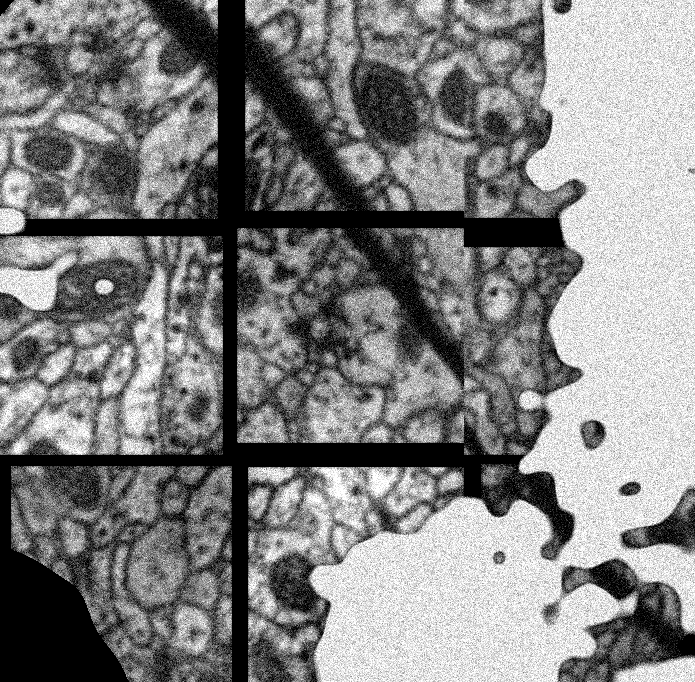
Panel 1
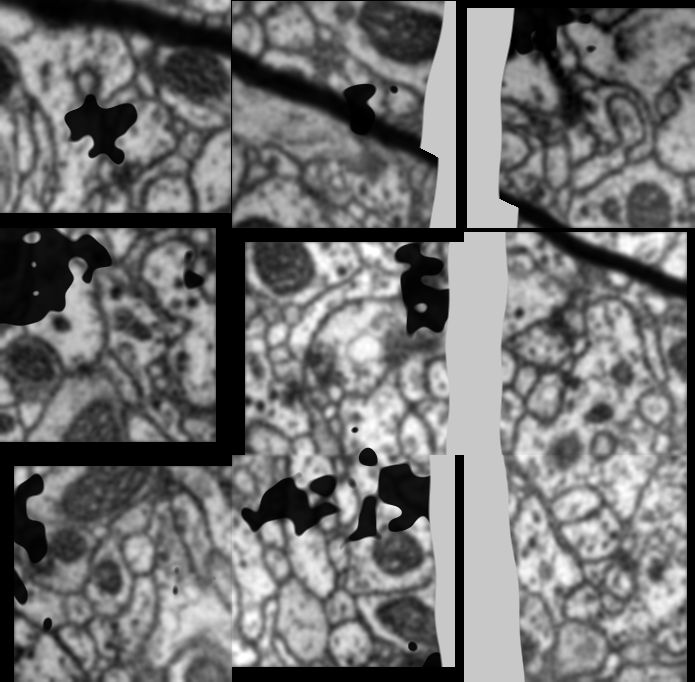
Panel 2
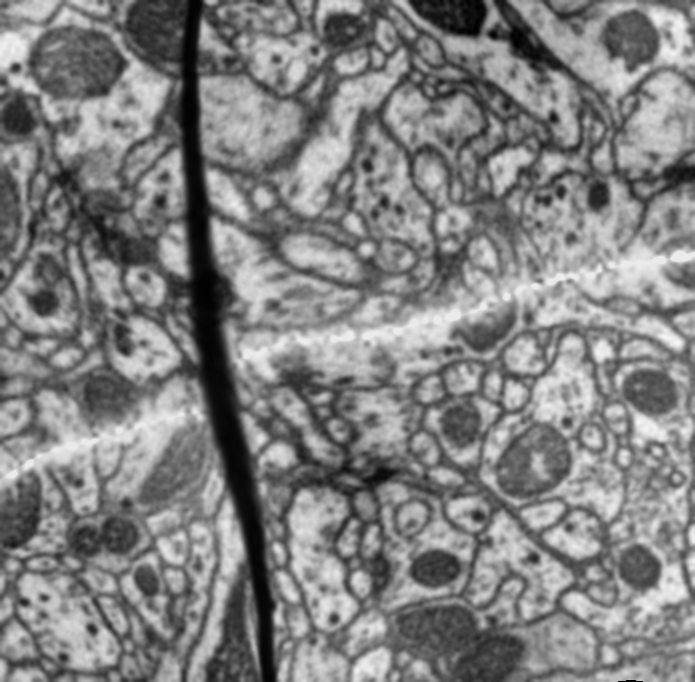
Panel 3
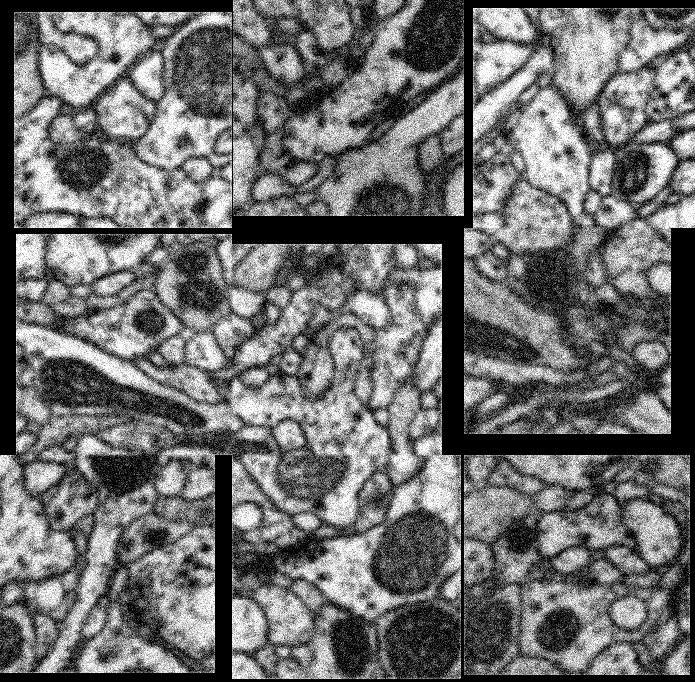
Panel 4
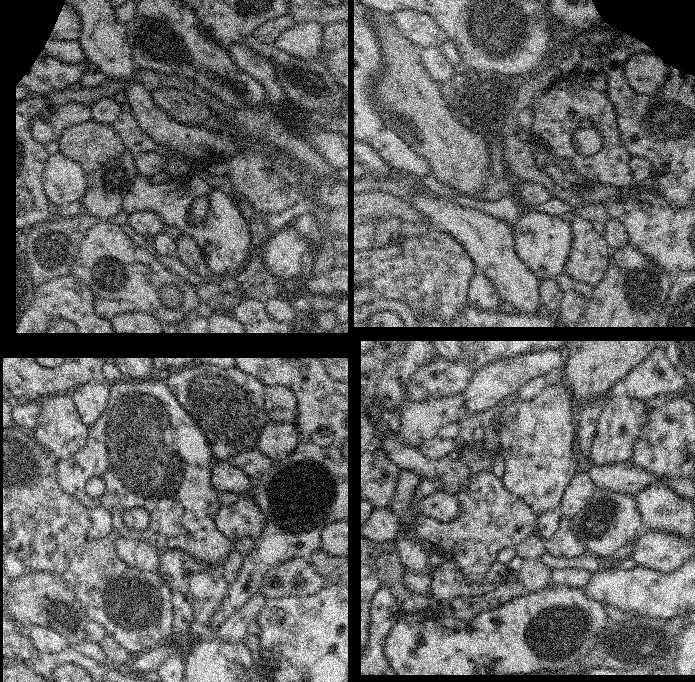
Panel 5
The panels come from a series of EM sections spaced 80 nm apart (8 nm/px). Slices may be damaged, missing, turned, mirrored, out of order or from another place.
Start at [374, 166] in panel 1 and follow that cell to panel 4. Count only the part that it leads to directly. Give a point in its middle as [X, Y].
[647, 416]

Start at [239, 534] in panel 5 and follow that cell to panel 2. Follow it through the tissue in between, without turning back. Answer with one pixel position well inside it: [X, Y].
[548, 344]

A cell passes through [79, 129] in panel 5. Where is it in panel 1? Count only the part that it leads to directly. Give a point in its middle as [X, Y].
[158, 569]

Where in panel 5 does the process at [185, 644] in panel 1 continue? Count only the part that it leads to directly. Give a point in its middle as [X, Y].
[63, 180]

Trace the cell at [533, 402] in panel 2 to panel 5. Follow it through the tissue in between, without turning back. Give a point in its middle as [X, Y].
[225, 476]

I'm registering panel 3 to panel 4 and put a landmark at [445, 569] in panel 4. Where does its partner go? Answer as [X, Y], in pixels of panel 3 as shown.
[82, 23]

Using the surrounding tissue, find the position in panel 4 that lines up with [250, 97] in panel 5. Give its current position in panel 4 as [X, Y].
[194, 415]

